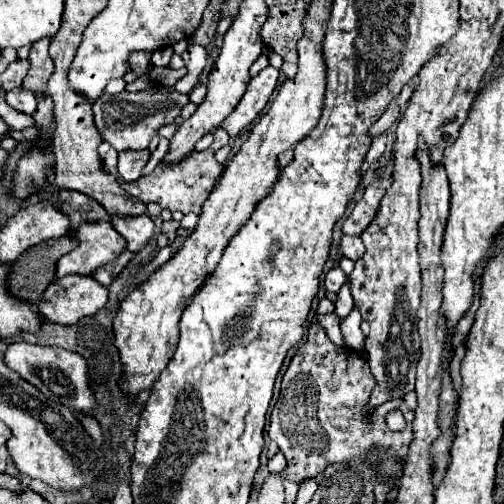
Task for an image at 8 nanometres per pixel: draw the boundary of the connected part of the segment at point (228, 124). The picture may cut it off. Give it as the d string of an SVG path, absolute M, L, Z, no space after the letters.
M274 67L262 69L248 83L244 97L240 99L236 109L220 123L220 127L230 137L236 137L242 129L246 129L260 115L260 111L266 107L266 103L272 95L272 91L276 89L276 85L278 85L278 69L274 69Z

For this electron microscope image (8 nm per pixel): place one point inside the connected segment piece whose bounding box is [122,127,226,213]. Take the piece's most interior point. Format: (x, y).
(184, 186)

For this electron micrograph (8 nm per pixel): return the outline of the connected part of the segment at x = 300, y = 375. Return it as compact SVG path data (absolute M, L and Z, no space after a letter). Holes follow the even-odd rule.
M318 323L310 325L306 343L298 347L282 377L280 397L270 413L268 435L278 443L288 461L288 467L276 475L300 485L308 479L320 479L332 463L350 463L354 457L360 457L370 459L378 479L390 483L392 491L396 491L412 441L414 411L406 407L404 399L392 399L370 415L368 401L374 387L376 379L360 353L336 347ZM392 409L400 409L406 417L406 429L398 433L390 431L384 423L386 413Z

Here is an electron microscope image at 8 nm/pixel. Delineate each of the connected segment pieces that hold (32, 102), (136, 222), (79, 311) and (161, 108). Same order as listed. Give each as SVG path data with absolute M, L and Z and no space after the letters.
M14 87L6 93L6 101L10 107L14 107L16 111L22 111L22 113L34 113L36 111L36 97L32 91L28 91L26 87Z
M138 215L132 219L110 219L116 231L126 239L128 251L138 253L154 235L154 221L148 215Z
M86 275L54 279L44 291L38 309L44 319L60 325L76 325L82 317L94 315L108 301L108 287Z
M152 85L146 91L122 91L118 95L102 93L94 101L94 121L104 141L108 141L116 151L126 149L146 149L150 139L158 133L162 125L174 123L174 119L180 115L182 107L188 103L188 95L178 93L174 87L164 85Z

